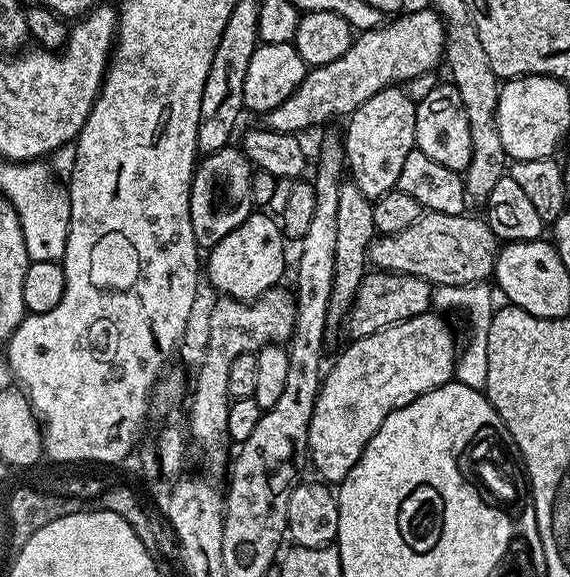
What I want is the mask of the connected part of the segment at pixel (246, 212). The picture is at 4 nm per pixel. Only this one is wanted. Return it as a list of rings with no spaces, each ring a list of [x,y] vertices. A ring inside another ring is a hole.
[[[229,145],[218,149],[218,153],[205,155],[196,164],[192,173],[192,188],[190,189],[190,225],[194,225],[196,245],[201,249],[211,249],[226,237],[226,233],[234,233],[246,217],[254,214],[252,205],[252,172],[254,168],[251,161],[245,157],[239,146]]]

